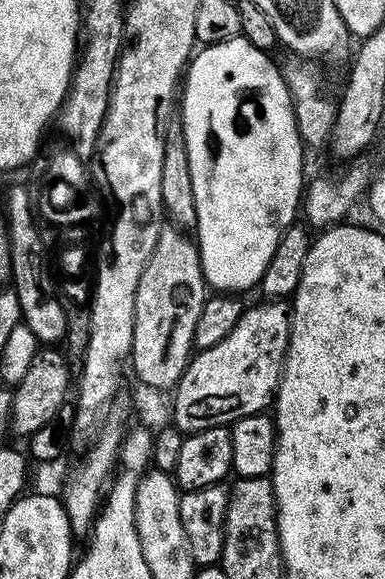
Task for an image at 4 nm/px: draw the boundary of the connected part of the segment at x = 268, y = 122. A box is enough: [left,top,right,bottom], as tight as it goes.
[182,36,306,292]

